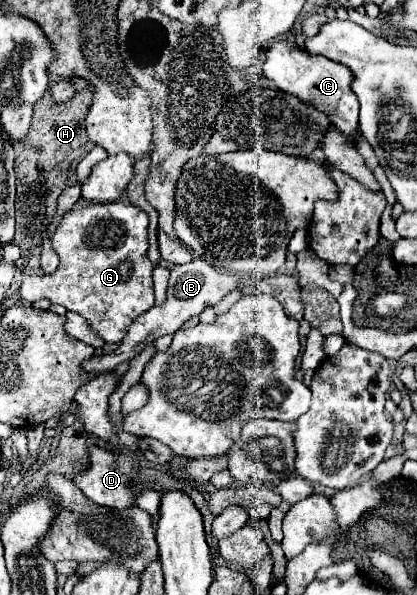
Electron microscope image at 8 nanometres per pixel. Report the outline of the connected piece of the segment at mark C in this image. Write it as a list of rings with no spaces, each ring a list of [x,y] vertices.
[[[276,42],[272,48],[266,50],[266,64],[264,64],[264,74],[268,80],[272,80],[278,90],[286,94],[294,94],[298,100],[314,106],[316,110],[324,112],[328,120],[334,124],[336,130],[352,138],[352,142],[360,140],[360,130],[358,130],[358,98],[352,90],[352,80],[354,74],[350,68],[330,62],[328,58],[316,58],[316,56],[306,56],[304,50],[300,50],[296,44],[290,42]]]

